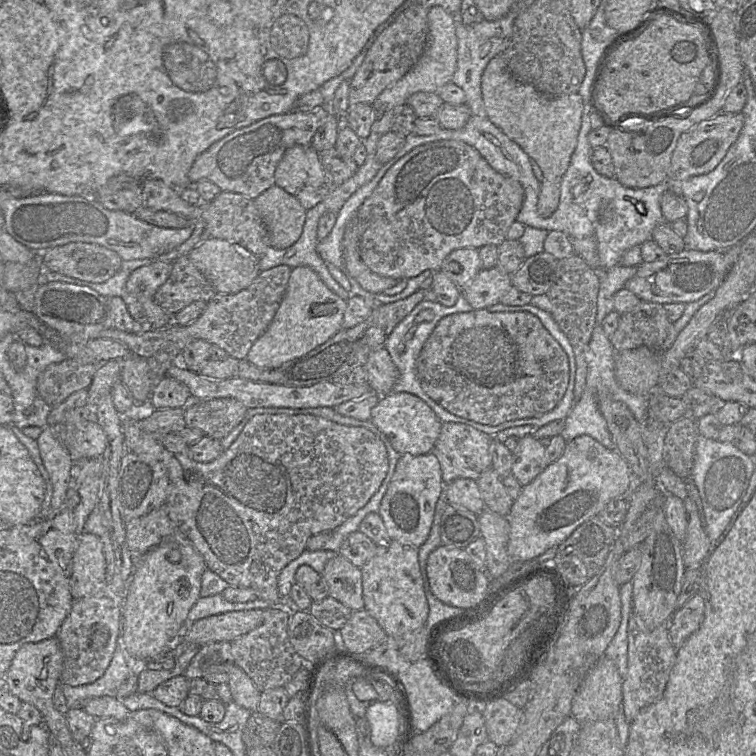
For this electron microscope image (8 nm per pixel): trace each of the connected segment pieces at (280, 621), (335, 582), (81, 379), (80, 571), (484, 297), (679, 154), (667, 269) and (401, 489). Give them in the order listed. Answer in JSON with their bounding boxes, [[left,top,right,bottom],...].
[[231,608,306,692],[322,554,364,611],[37,359,99,408],[70,532,105,600],[461,266,511,310],[668,112,743,181],[626,250,727,303],[378,454,443,546]]

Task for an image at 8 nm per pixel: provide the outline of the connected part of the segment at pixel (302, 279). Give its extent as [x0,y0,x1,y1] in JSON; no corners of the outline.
[246,266,347,368]

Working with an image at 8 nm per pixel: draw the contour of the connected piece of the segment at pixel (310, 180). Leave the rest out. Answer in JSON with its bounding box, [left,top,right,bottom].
[275,145,324,195]

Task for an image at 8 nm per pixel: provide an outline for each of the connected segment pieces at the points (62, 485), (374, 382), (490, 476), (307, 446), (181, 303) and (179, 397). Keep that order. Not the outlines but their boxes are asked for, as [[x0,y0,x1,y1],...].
[[36,427,72,513],[364,347,399,396],[476,467,514,517],[122,414,388,604],[153,256,215,316],[149,376,191,409]]

